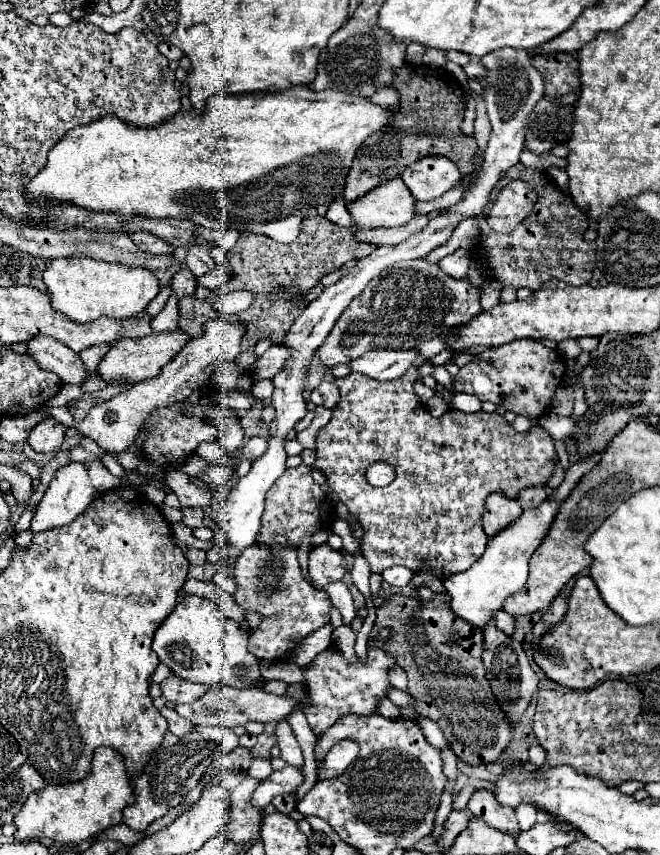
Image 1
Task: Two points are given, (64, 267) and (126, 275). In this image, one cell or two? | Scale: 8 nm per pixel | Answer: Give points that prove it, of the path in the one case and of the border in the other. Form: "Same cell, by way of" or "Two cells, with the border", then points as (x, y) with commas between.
Same cell, by way of (95, 283)

